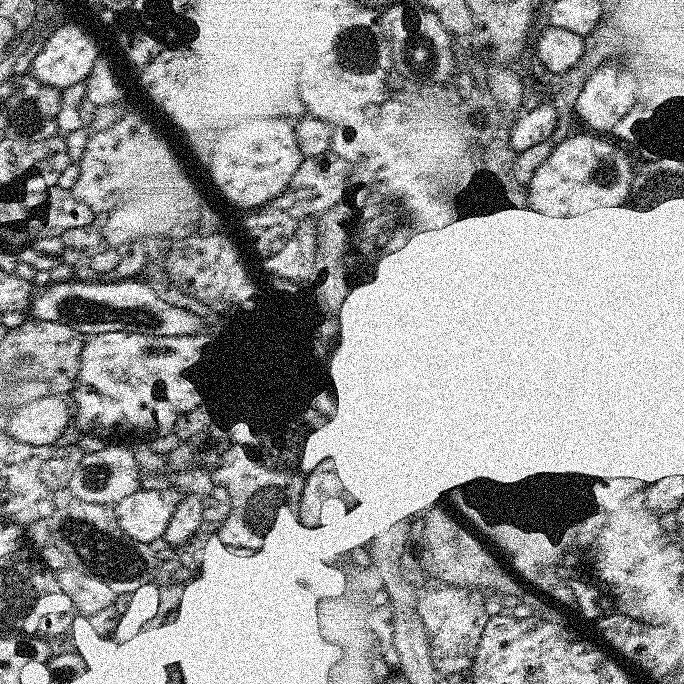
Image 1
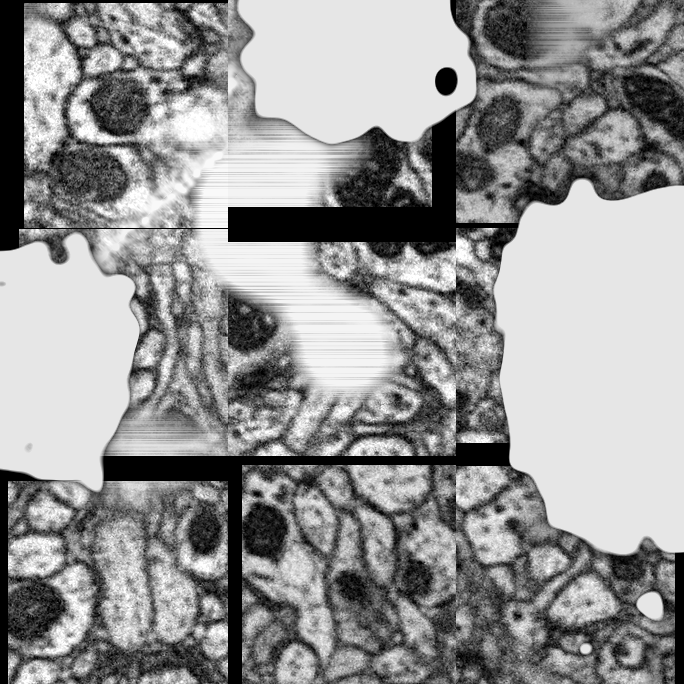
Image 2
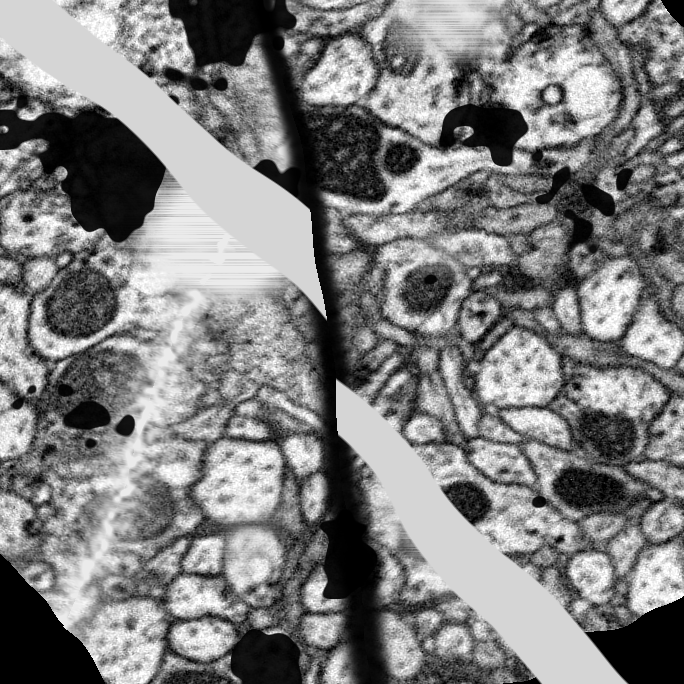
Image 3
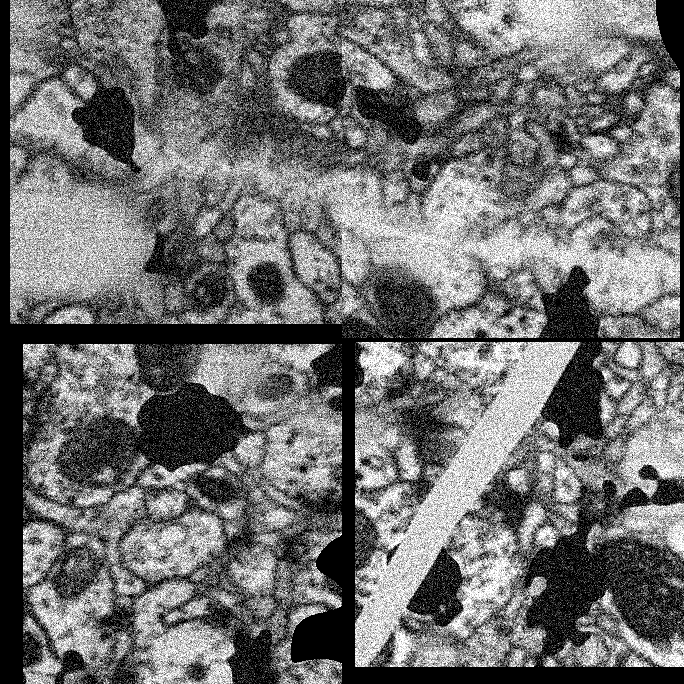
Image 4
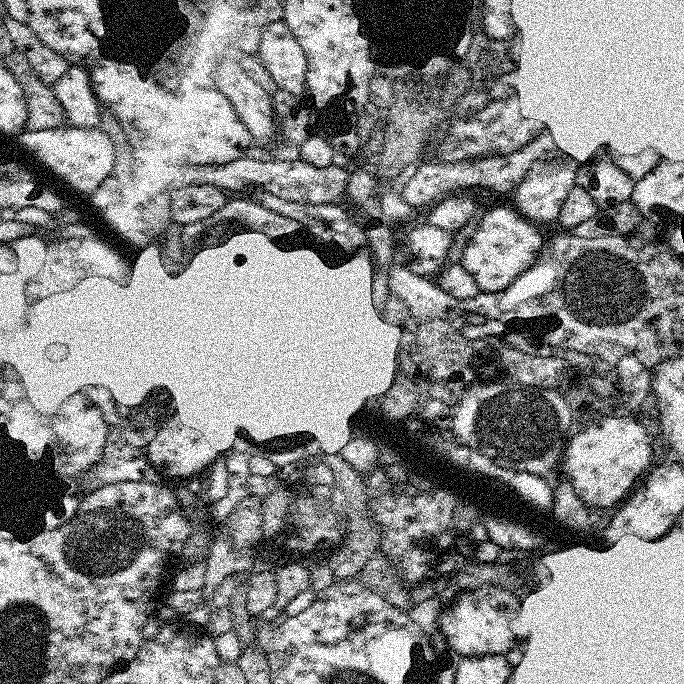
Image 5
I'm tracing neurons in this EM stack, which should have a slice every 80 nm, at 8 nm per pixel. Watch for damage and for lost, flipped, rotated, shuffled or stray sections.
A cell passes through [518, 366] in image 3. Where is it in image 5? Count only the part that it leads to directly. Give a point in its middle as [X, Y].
[198, 127]

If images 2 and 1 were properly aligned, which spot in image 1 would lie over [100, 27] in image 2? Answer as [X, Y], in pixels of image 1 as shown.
[675, 534]

